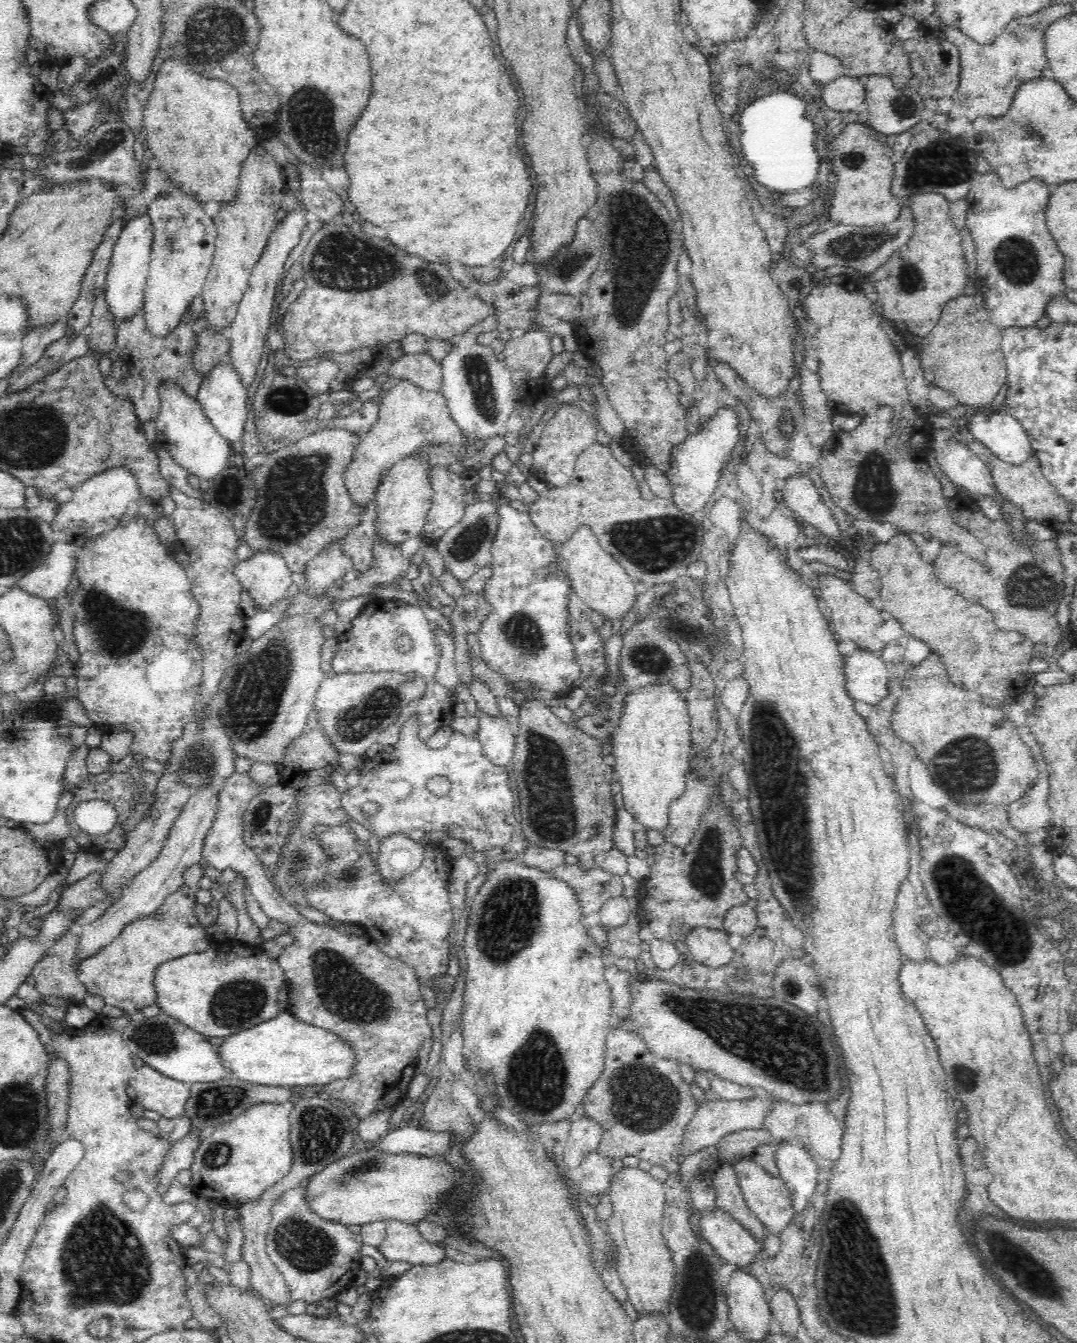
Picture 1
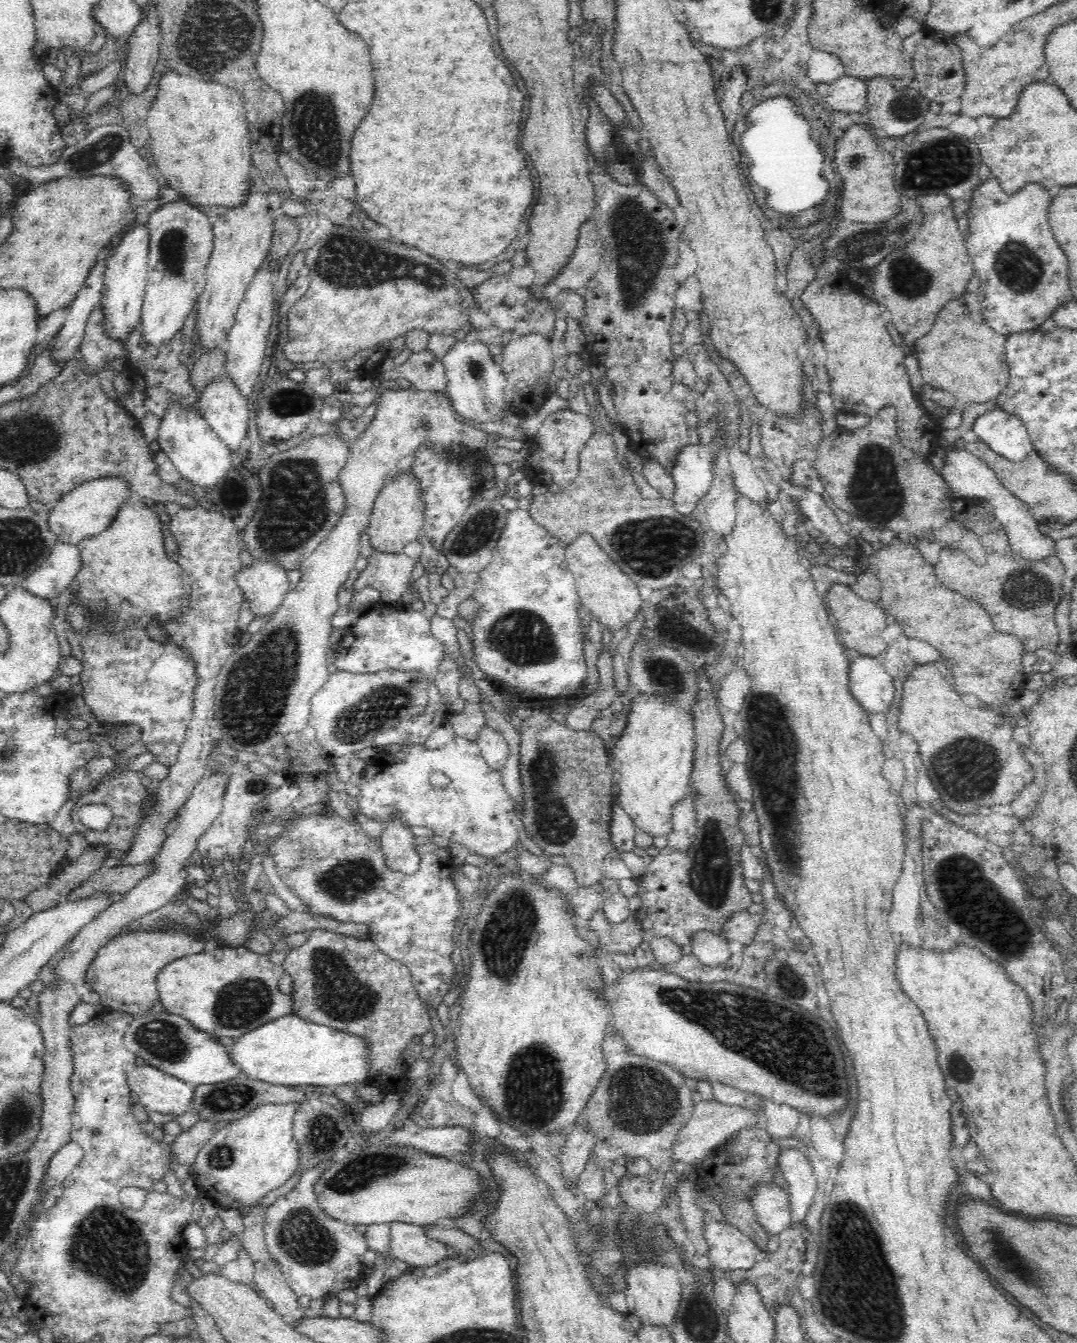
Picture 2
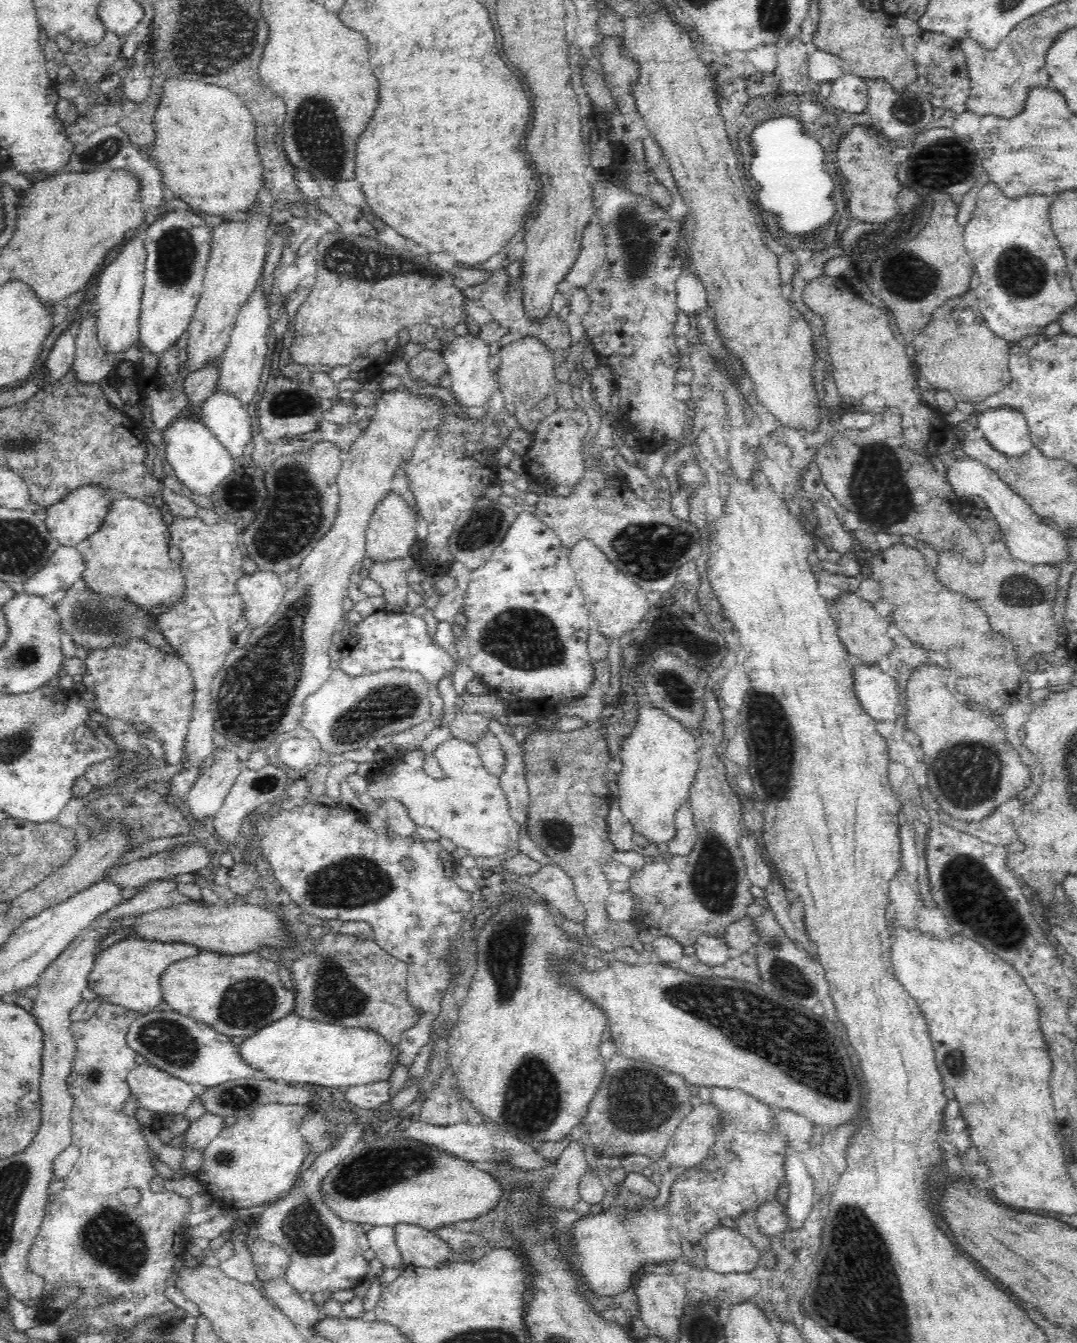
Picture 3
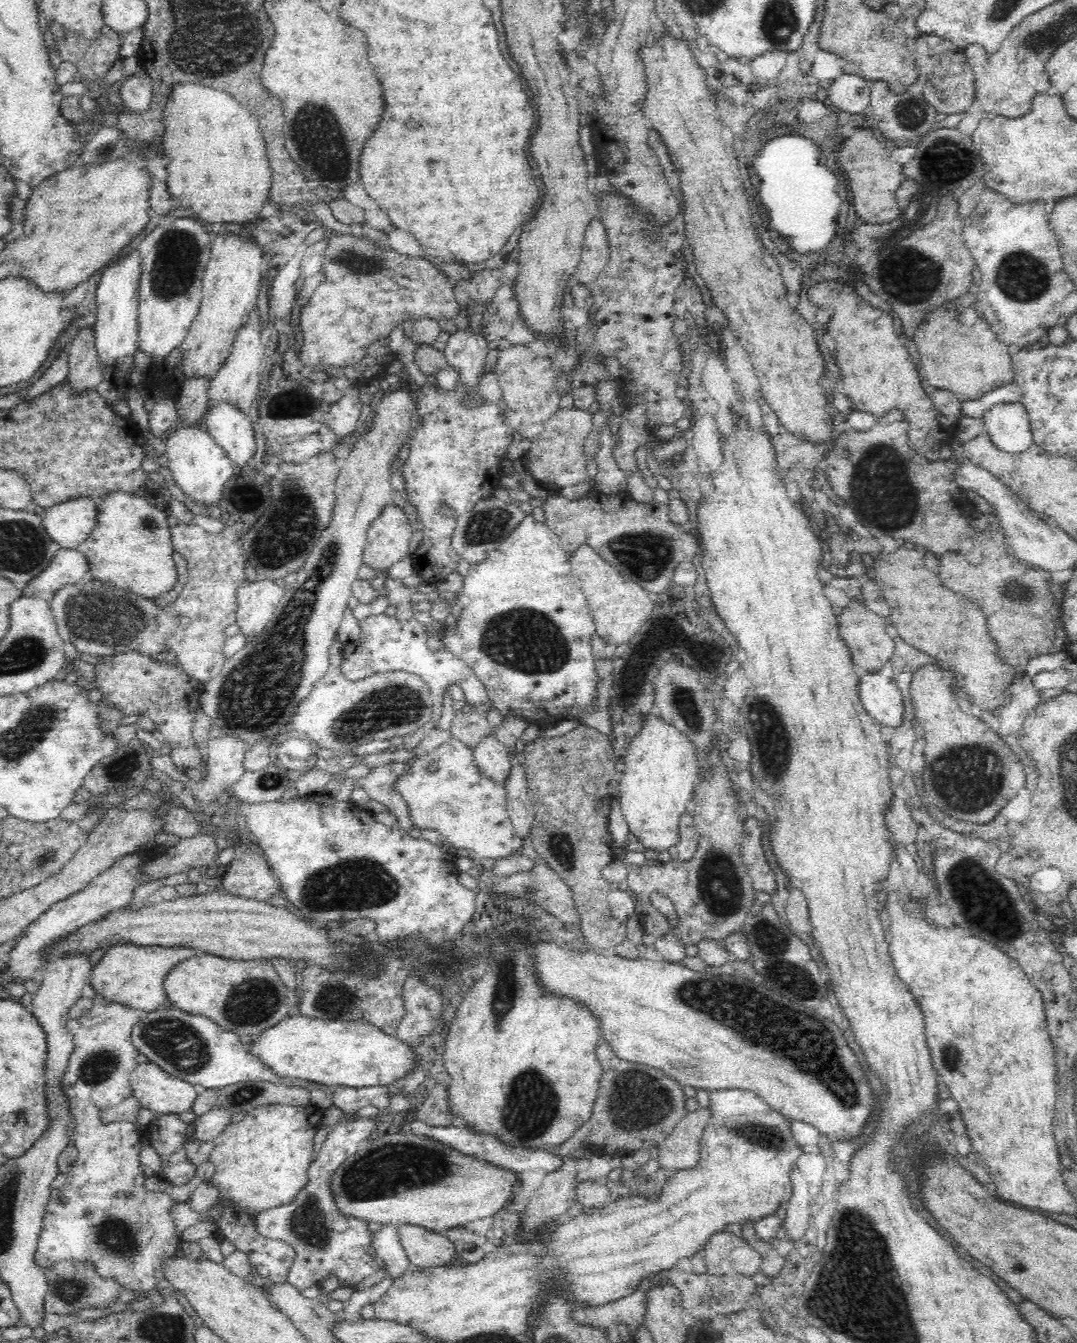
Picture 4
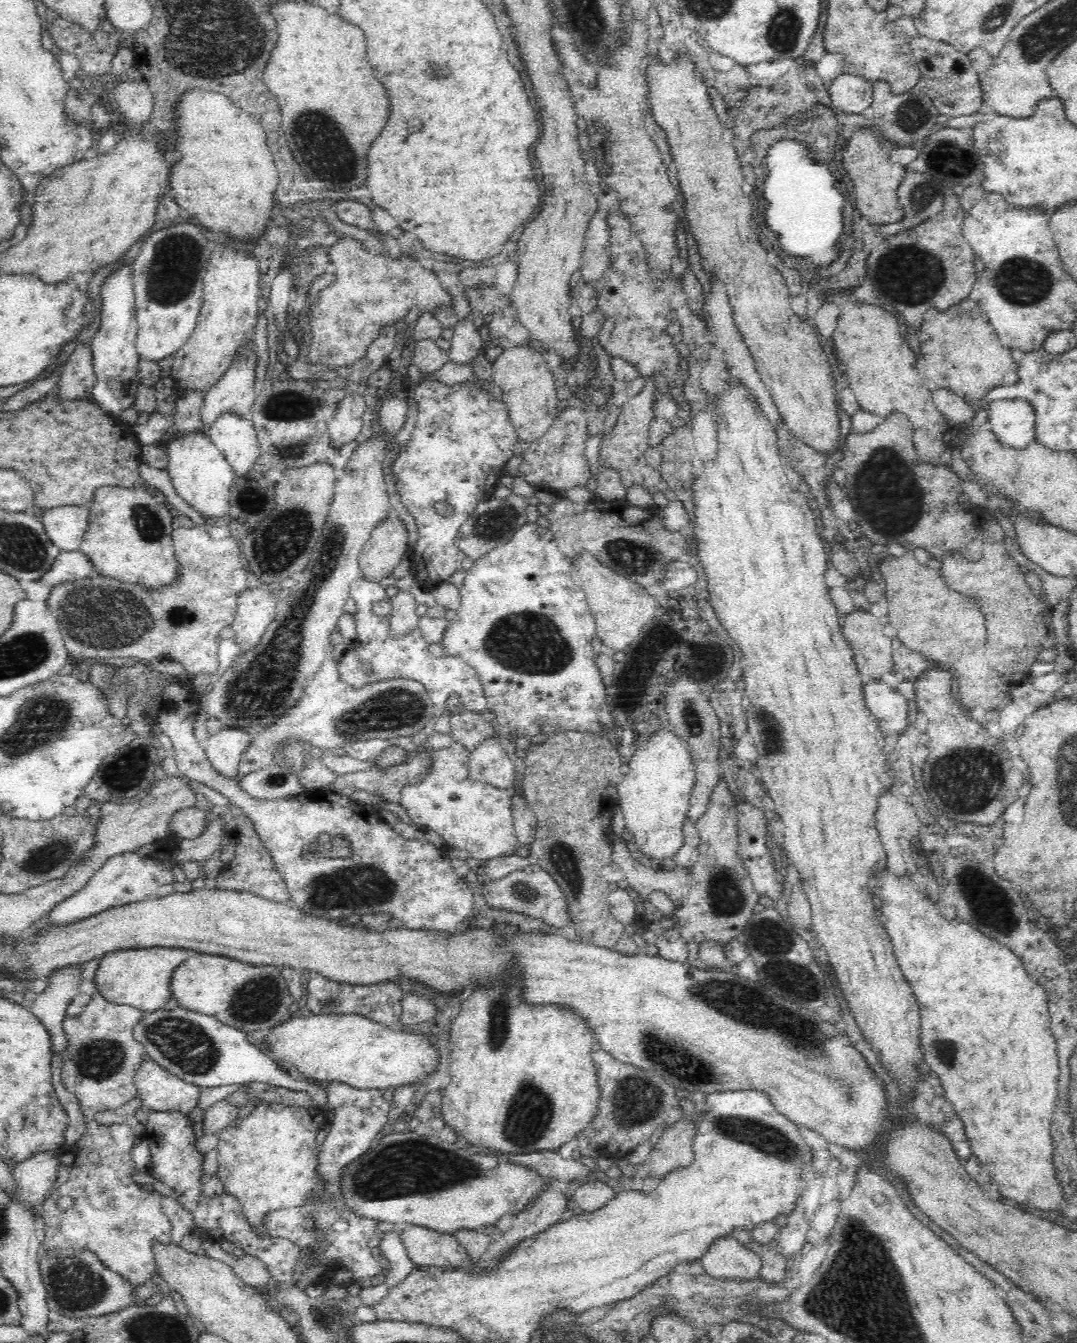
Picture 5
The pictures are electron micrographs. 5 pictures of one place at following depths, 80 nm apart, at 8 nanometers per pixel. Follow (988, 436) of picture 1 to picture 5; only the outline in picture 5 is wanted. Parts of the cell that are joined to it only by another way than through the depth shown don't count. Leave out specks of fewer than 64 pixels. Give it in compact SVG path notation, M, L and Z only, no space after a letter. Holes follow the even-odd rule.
M1005 398L989 403L988 427L1002 443L1024 448L1036 439L1036 409L1026 398Z

